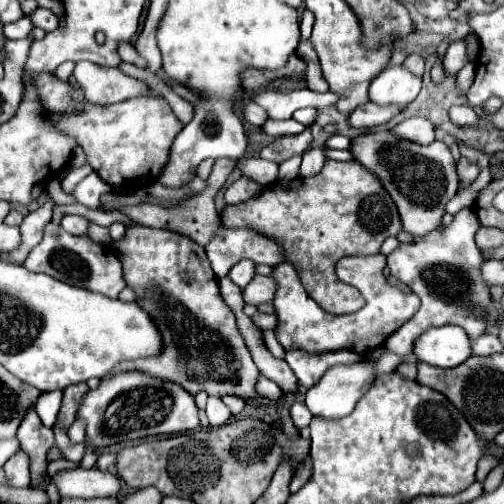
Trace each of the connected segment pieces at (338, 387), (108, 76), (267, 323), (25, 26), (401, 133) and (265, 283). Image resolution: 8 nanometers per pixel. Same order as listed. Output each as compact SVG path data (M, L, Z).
M358 360L358 362L352 362L352 364L332 366L320 378L320 382L306 392L306 406L314 416L322 416L322 418L348 416L354 410L356 402L374 384L374 380L376 380L376 360Z
M78 62L72 78L84 90L84 96L92 104L118 104L128 98L144 96L148 86L140 80L126 76L118 68L102 68L92 62Z
M256 314L256 316L252 316L252 320L262 328L262 330L266 330L266 328L276 328L276 314Z
M24 16L20 22L4 26L4 36L8 40L20 40L20 38L28 38L30 30L32 30L32 22L28 20L28 16Z
M420 116L400 122L390 132L400 140L410 140L410 142L416 142L416 144L422 144L422 146L426 146L426 144L430 144L434 140L432 122L426 120L426 118L420 118Z
M256 274L244 290L244 302L258 306L264 302L273 302L276 294L276 282L271 276Z

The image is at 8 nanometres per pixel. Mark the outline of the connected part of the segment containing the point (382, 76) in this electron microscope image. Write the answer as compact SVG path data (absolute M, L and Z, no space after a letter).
M398 64L398 66L388 66L384 68L370 84L370 100L376 102L376 104L400 104L400 106L406 106L410 104L418 92L422 88L422 78L412 74L404 64Z

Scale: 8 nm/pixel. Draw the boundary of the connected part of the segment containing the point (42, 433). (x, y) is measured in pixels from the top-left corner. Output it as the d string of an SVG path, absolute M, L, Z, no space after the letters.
M32 408L28 410L24 422L20 424L18 440L20 440L20 448L30 458L30 474L32 474L30 486L36 488L46 478L46 466L48 466L46 456L54 448L54 432L40 422L38 414Z

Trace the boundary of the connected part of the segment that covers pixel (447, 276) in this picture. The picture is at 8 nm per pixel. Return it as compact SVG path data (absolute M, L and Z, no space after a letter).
M462 208L458 214L454 214L450 226L426 234L416 244L402 244L398 250L388 254L390 272L406 286L410 286L410 290L422 300L418 314L386 340L386 348L390 352L398 356L410 354L414 340L432 326L462 326L472 340L484 334L488 326L498 326L496 302L492 302L490 290L480 278L480 266L484 260L474 242L474 234L478 228L480 222L474 208Z

